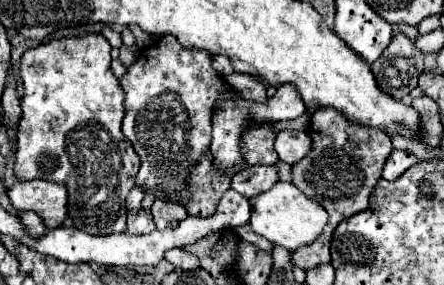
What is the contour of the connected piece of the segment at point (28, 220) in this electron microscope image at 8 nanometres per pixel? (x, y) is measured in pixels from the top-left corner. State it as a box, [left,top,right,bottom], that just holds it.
[18,212,48,238]

